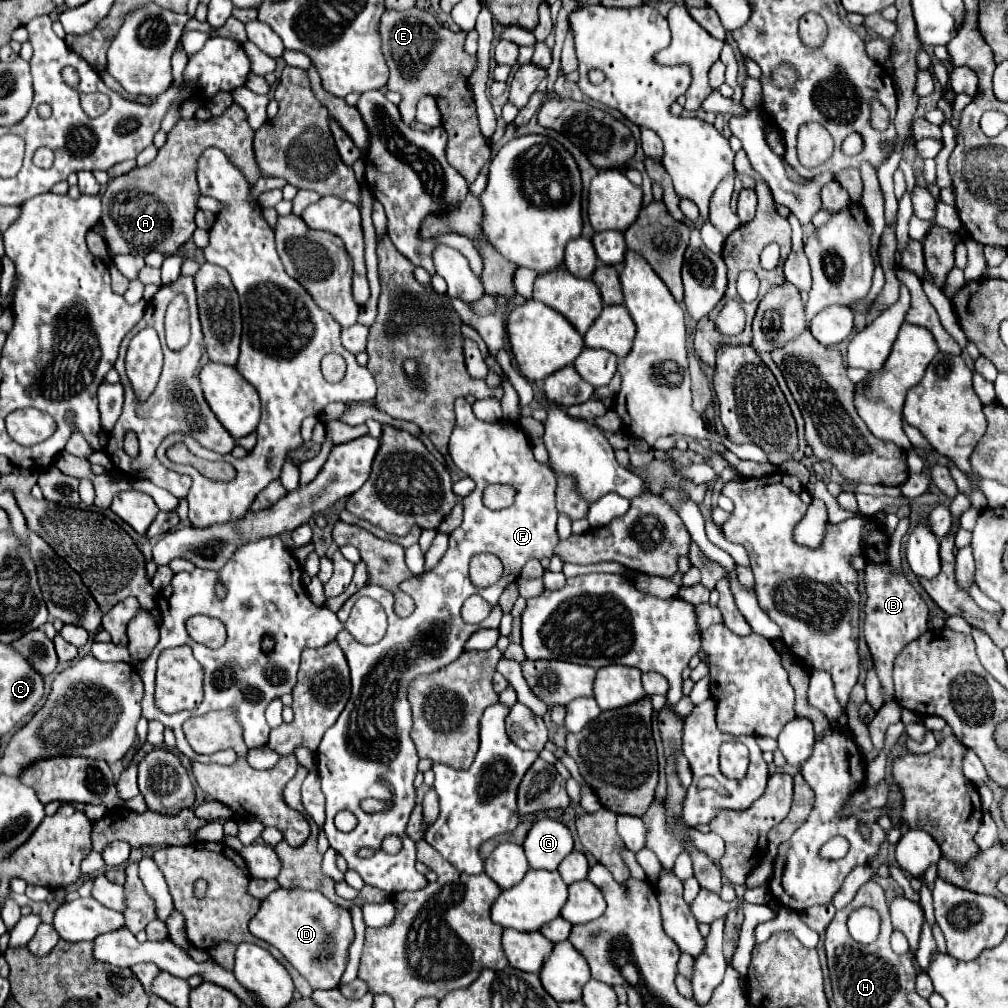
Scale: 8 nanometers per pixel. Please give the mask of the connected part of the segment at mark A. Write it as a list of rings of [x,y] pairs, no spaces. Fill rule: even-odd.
[[[233,103],[223,115],[207,121],[179,119],[167,133],[167,143],[159,149],[153,163],[135,167],[133,171],[109,181],[101,195],[103,211],[101,223],[105,229],[105,241],[113,253],[137,253],[147,255],[159,251],[163,255],[175,255],[195,231],[195,213],[199,211],[197,191],[197,159],[207,147],[221,149],[229,161],[245,175],[247,183],[255,185],[259,169],[253,157],[253,129],[247,123],[247,113],[241,105]]]

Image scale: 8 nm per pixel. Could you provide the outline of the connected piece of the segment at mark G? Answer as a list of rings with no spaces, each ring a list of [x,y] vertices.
[[[539,819],[523,841],[525,857],[531,869],[557,869],[573,851],[569,829],[555,819]]]

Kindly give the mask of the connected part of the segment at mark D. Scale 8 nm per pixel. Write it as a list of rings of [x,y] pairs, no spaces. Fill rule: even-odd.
[[[283,887],[261,903],[261,909],[249,921],[249,931],[277,947],[313,989],[335,989],[339,985],[347,967],[349,945],[355,937],[351,913],[347,909],[331,903],[321,891]]]

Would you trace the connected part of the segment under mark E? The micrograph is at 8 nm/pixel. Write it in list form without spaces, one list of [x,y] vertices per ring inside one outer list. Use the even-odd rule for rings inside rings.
[[[413,7],[409,11],[385,11],[381,17],[381,39],[383,55],[391,71],[387,87],[389,91],[399,91],[403,97],[399,103],[403,121],[411,125],[416,117],[419,97],[425,93],[432,96],[442,114],[442,126],[448,135],[447,143],[451,143],[451,165],[467,179],[467,183],[473,183],[479,175],[479,169],[491,157],[491,149],[483,141],[475,113],[475,101],[467,87],[467,79],[475,67],[475,57],[467,55],[463,49],[465,33],[453,33],[431,13]]]

